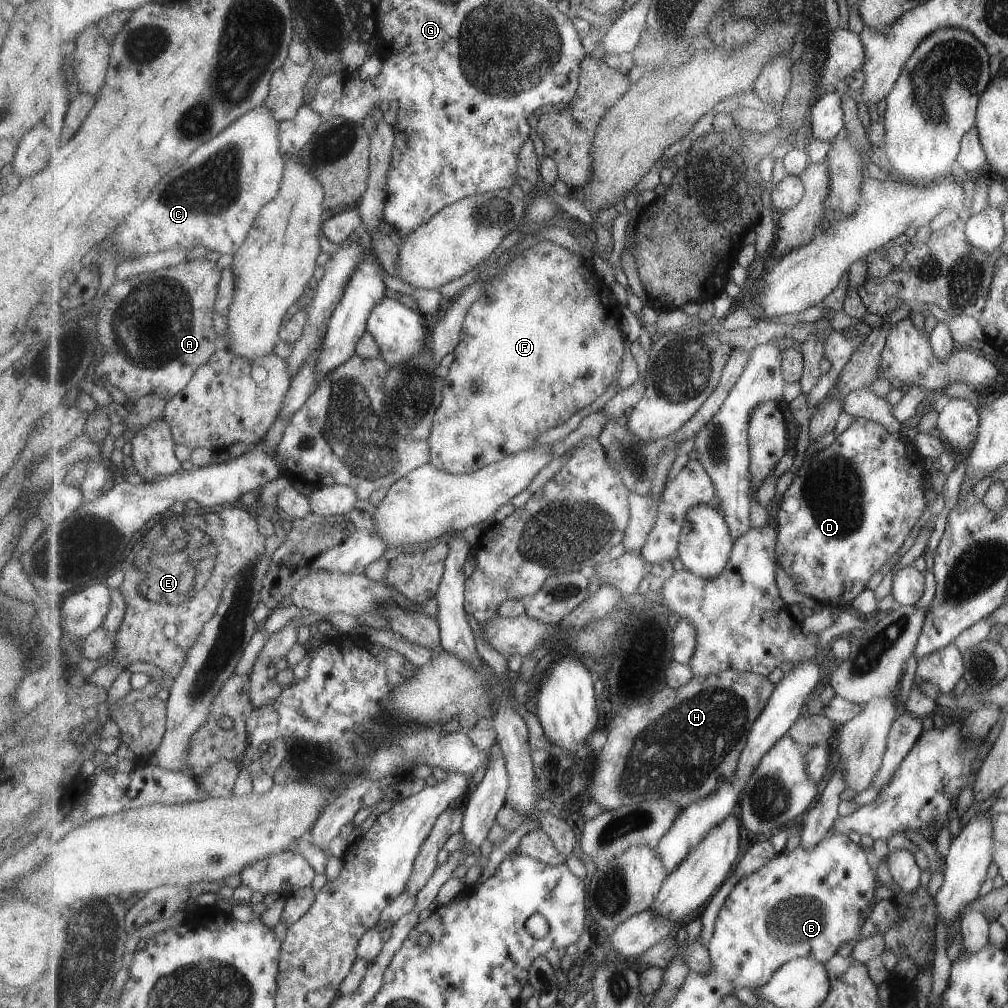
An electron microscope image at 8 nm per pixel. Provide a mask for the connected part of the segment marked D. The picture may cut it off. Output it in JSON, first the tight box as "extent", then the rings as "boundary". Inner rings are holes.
{"extent":[777,418,923,609],"boundary":[[[854,418],[852,423],[845,429],[835,440],[823,450],[807,456],[790,484],[789,488],[784,492],[780,509],[778,510],[777,522],[779,522],[780,536],[778,537],[778,560],[779,566],[785,570],[789,578],[792,579],[796,590],[801,594],[806,594],[822,606],[831,606],[835,609],[843,605],[853,602],[853,598],[865,588],[865,582],[869,580],[869,576],[879,570],[879,566],[893,554],[897,552],[897,548],[903,544],[903,540],[907,538],[909,530],[915,526],[915,522],[919,520],[919,516],[923,514],[923,466],[921,462],[917,462],[917,452],[911,448],[909,442],[899,440],[897,435],[887,432],[887,429],[878,422],[868,421],[864,418]]]}

